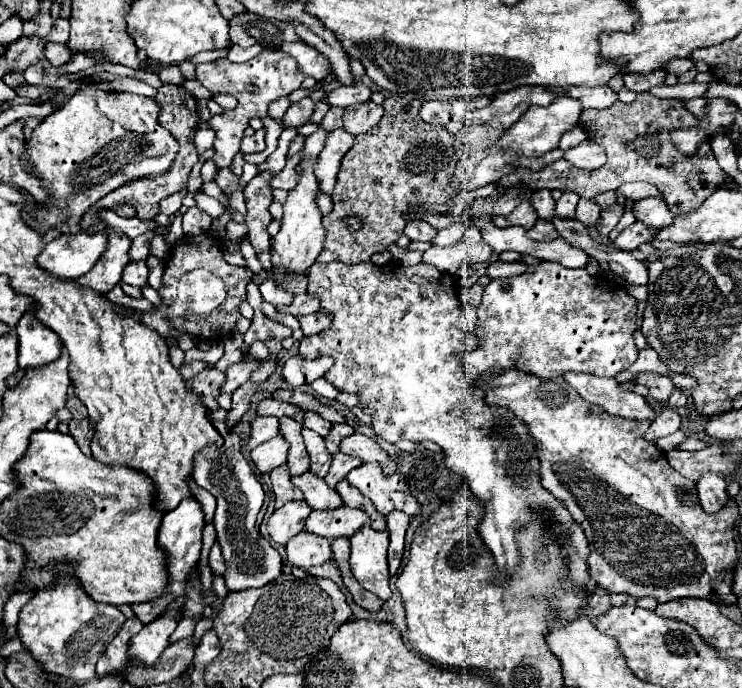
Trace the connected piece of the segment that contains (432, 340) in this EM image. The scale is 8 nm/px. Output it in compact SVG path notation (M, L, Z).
M316 262L308 272L308 294L320 300L318 312L328 312L332 324L316 336L302 338L299 355L307 359L321 355L334 358L334 366L324 378L340 392L350 392L360 398L360 408L372 416L376 436L393 444L400 440L432 440L446 452L444 462L450 472L460 474L476 498L484 502L486 514L480 524L480 536L492 550L500 572L512 574L520 560L514 536L522 522L528 522L536 510L548 508L554 512L552 528L558 532L558 542L568 562L568 580L582 586L588 584L586 536L568 510L542 488L538 480L540 462L536 458L536 444L528 426L510 410L488 406L468 390L460 366L468 324L452 276L424 262L416 266L402 266L400 262L386 266L372 262L356 266Z

